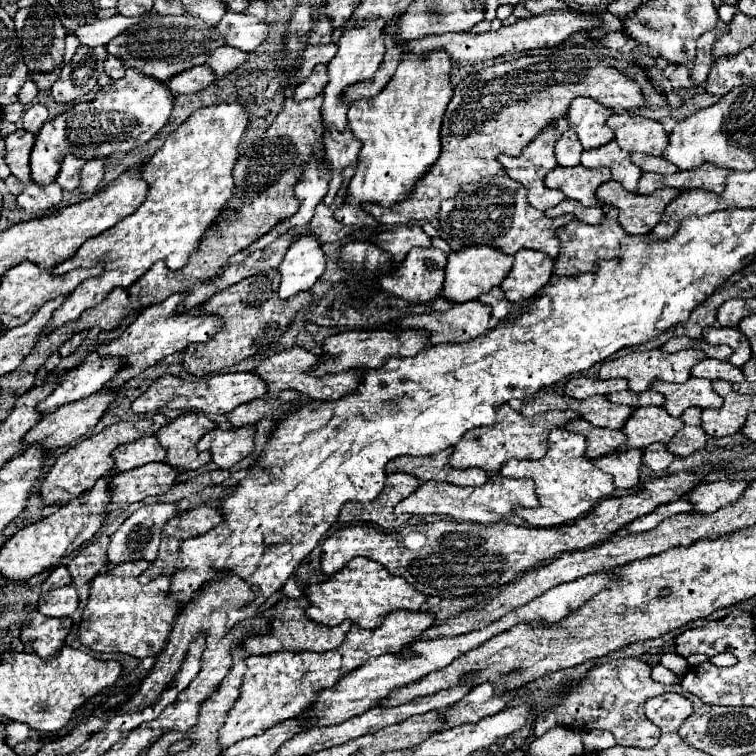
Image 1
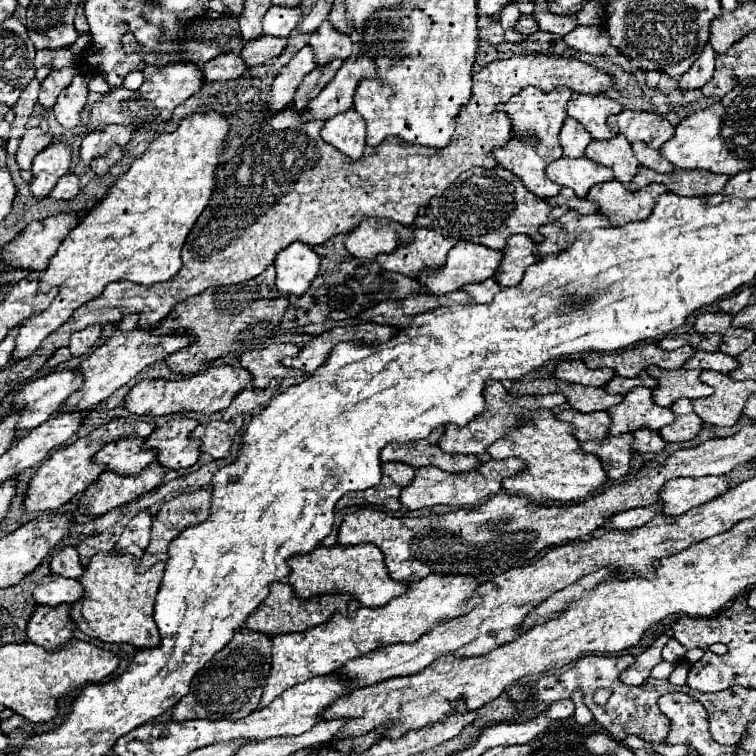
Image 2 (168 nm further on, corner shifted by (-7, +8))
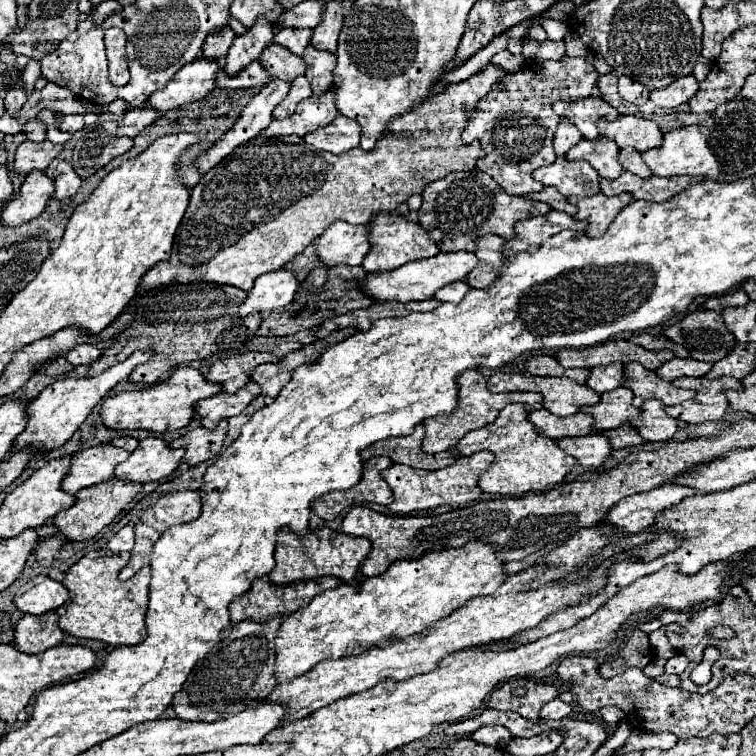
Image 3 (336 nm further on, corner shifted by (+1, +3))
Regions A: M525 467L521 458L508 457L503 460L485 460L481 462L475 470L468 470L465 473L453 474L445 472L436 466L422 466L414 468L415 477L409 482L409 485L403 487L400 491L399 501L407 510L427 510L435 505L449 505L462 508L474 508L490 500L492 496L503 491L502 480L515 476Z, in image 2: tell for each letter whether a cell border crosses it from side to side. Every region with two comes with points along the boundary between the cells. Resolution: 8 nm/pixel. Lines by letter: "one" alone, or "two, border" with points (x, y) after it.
A: one

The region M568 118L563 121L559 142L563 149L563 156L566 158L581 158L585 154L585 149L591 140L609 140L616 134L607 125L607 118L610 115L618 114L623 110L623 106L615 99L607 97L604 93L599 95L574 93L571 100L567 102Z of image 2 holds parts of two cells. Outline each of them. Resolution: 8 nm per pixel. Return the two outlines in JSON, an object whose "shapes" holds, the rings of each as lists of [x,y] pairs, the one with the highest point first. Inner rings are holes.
{"shapes":[[[[574,93],[567,102],[567,115],[587,128],[594,140],[609,140],[616,134],[607,125],[610,115],[618,114],[623,106],[604,93],[599,95]]],[[[570,117],[563,121],[559,134],[563,156],[572,159],[583,157],[591,140],[593,140],[593,137],[591,137],[590,132],[579,121]]]]}

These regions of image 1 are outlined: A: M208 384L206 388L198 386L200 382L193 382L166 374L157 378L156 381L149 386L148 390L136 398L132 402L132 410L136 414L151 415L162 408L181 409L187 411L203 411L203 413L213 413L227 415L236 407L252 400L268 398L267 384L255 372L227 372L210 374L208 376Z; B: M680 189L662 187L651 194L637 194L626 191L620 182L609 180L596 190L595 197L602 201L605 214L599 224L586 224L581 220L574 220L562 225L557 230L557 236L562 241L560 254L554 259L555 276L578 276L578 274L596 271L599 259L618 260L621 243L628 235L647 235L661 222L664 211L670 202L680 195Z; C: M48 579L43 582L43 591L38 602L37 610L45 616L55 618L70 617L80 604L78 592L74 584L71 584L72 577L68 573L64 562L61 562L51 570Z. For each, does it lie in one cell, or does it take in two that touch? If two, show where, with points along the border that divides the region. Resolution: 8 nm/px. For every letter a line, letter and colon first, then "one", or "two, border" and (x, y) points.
A: one
B: two, border (604, 206), (612, 206), (618, 210), (617, 222), (629, 234)
C: two, border (70, 584), (67, 583), (43, 593)

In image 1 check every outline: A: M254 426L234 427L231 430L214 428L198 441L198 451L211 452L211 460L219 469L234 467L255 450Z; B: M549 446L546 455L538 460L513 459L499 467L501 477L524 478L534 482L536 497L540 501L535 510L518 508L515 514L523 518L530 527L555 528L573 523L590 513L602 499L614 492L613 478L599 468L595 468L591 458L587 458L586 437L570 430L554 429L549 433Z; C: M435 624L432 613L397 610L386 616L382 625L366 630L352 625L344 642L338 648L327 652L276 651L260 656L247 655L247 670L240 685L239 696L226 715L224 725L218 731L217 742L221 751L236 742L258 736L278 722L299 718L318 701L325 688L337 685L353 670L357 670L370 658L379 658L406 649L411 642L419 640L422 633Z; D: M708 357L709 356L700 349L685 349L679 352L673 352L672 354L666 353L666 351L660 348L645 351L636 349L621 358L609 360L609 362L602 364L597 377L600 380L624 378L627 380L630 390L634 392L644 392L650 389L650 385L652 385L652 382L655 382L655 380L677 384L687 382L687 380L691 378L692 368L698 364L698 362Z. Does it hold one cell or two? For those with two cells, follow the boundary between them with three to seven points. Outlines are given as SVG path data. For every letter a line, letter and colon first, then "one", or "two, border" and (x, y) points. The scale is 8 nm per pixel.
A: one
B: one
C: one
D: one

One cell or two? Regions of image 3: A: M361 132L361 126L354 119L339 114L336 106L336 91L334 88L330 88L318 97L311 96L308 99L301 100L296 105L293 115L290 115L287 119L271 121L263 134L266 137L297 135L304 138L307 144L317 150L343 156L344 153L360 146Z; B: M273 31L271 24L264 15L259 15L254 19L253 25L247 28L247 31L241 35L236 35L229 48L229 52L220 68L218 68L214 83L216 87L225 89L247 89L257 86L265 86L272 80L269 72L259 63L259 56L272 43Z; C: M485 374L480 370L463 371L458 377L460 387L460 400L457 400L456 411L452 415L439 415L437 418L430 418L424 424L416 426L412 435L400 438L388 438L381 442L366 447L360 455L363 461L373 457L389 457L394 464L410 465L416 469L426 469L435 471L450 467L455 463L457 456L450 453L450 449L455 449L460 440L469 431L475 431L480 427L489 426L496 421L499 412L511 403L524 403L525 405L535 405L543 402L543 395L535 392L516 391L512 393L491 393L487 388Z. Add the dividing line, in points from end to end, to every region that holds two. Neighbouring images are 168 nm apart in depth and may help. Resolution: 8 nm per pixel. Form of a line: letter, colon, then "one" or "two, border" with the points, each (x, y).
A: two, border (338, 113), (332, 121), (308, 132), (304, 137)
B: two, border (257, 60), (252, 60), (236, 74), (232, 75), (222, 65)
C: two, border (424, 424), (424, 438), (421, 448), (427, 453), (448, 452)

